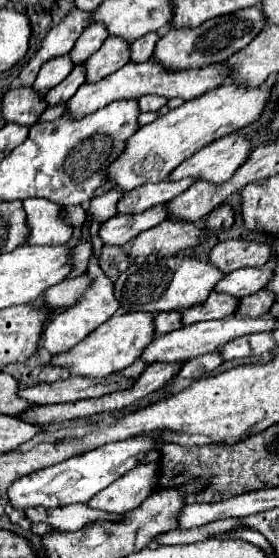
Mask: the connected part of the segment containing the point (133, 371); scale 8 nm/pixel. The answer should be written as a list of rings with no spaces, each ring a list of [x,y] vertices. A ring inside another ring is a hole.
[[[137,360],[129,367],[117,372],[117,374],[127,378],[137,378],[146,369],[146,367],[146,363]]]

